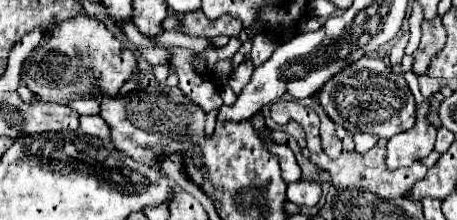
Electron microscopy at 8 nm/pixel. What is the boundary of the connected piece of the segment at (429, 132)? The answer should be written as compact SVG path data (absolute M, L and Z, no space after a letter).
M423 102L423 106L417 108L417 124L411 130L393 136L387 142L385 166L389 170L411 166L413 162L429 156L429 152L433 150L437 128L425 120L427 112L429 112L429 102Z

